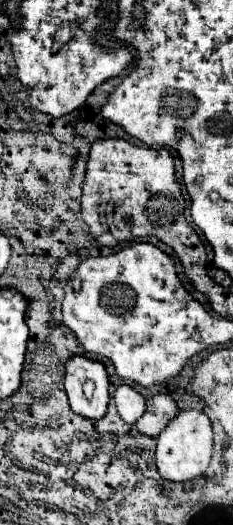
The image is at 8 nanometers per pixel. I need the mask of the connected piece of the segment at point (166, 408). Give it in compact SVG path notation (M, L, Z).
M154 394L152 398L146 400L146 412L138 418L136 428L146 436L156 438L166 428L168 420L176 416L176 412L178 406L168 394Z

